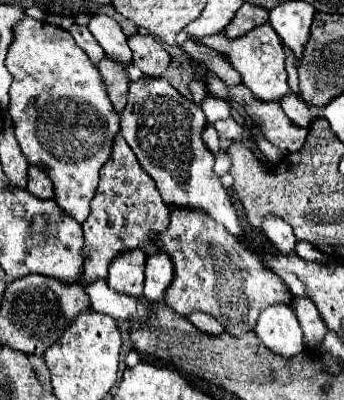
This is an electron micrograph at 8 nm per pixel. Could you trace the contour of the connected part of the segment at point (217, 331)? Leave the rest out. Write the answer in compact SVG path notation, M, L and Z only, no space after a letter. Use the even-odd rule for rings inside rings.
M193 313L193 315L189 315L187 317L199 331L203 331L203 333L209 333L209 335L221 335L225 329L221 327L221 323L215 319L215 317L211 317L209 313Z

